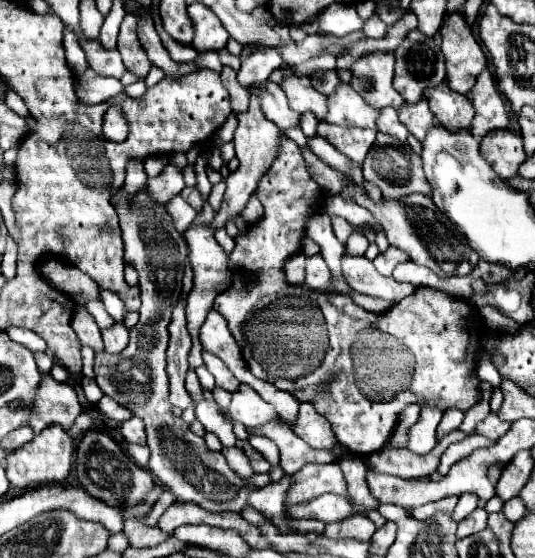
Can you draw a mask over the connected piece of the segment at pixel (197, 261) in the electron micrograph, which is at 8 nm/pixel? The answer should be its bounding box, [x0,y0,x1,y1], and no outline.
[186,226,234,368]

